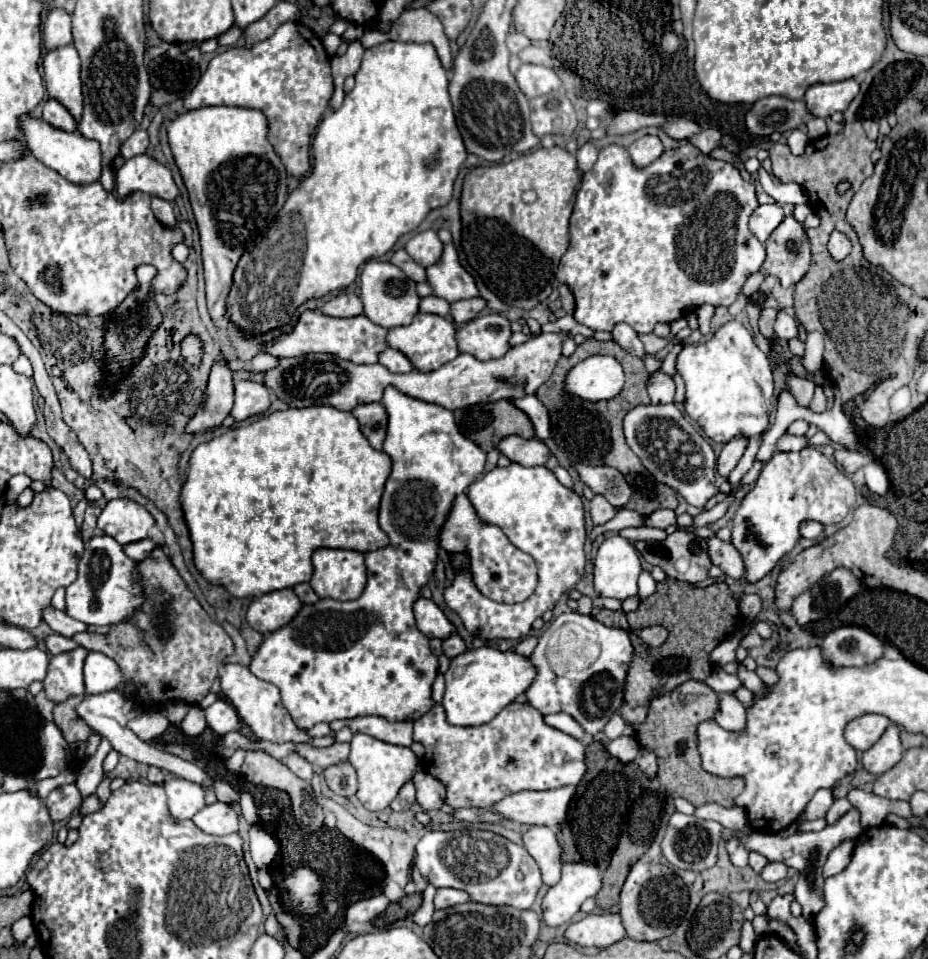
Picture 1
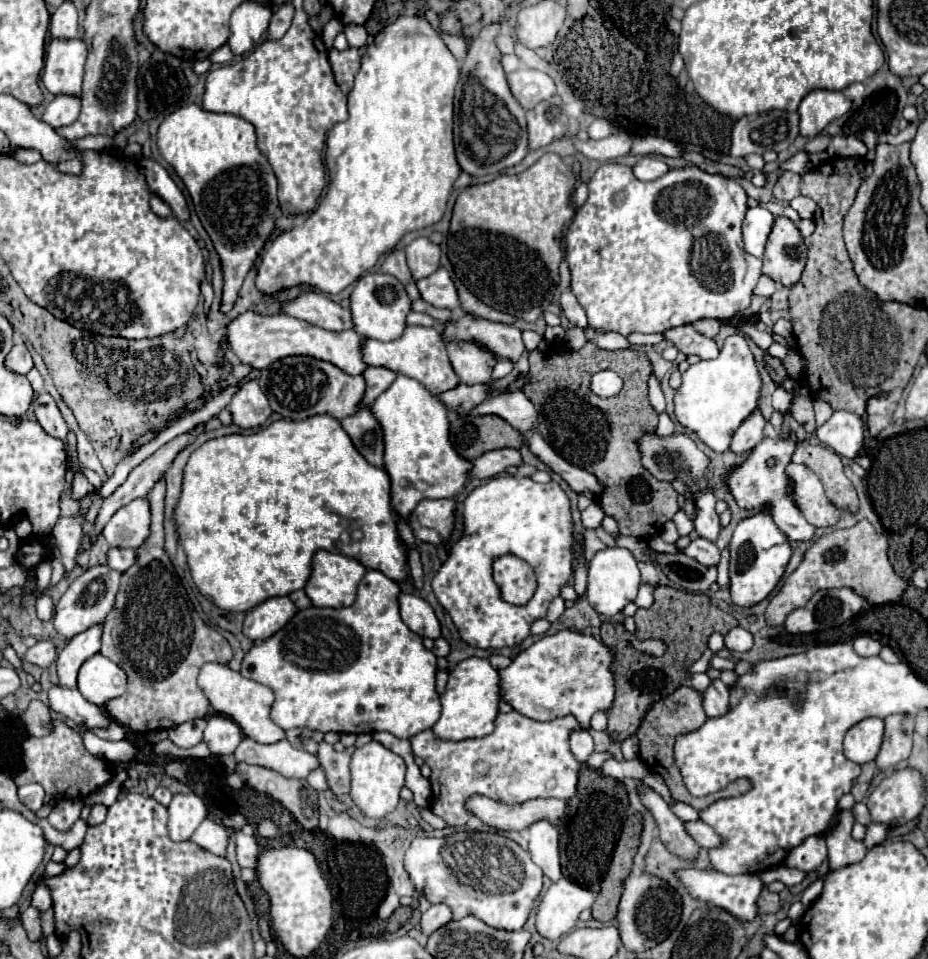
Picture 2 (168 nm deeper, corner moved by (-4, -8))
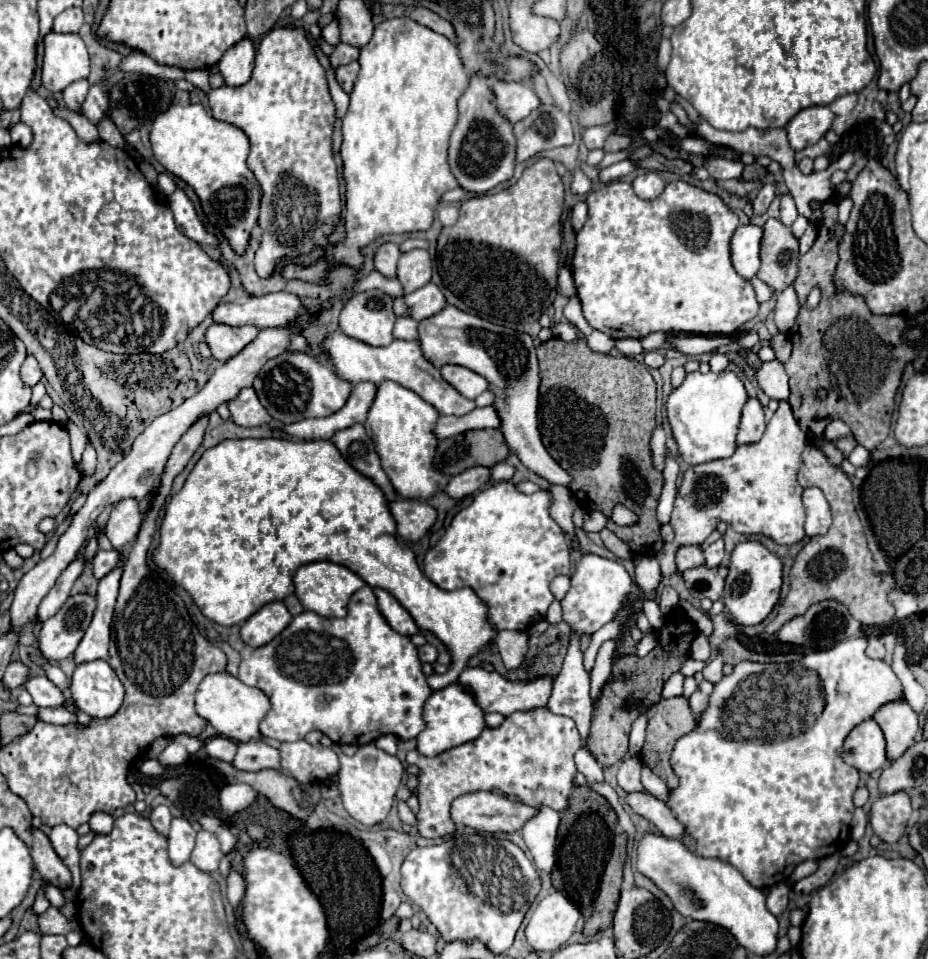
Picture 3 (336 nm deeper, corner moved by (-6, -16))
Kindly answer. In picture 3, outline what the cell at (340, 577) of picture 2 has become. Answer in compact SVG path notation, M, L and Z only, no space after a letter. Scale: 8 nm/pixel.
M310 562L298 568L298 572L294 574L294 586L296 596L306 610L312 610L324 618L344 618L350 596L362 586L366 586L366 582L346 566L334 562Z

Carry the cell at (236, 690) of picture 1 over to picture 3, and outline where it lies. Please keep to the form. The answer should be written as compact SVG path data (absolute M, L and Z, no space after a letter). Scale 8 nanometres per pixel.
M220 672L220 674L208 674L196 692L196 712L208 720L214 730L220 736L232 738L236 742L248 742L248 740L262 740L262 732L260 732L260 722L264 720L264 716L270 710L270 700L268 696L252 686L246 686L244 682L240 682L238 678L234 678L228 672Z

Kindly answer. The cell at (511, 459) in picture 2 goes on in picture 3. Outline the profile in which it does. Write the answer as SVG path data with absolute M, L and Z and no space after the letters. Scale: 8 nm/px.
M468 468L454 478L450 478L446 486L446 494L452 498L464 498L468 494L474 494L482 490L490 482L492 468Z

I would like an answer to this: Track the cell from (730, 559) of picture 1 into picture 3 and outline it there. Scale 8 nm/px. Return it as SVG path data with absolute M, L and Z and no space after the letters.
M682 546L676 552L676 564L678 572L684 572L688 568L698 568L704 566L704 552L700 546Z

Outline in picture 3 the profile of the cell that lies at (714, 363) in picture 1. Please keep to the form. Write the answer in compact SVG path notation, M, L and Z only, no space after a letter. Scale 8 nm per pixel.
M690 372L680 388L676 388L666 402L666 414L678 444L680 456L690 464L730 458L736 450L736 434L742 408L748 400L746 386L738 372Z

